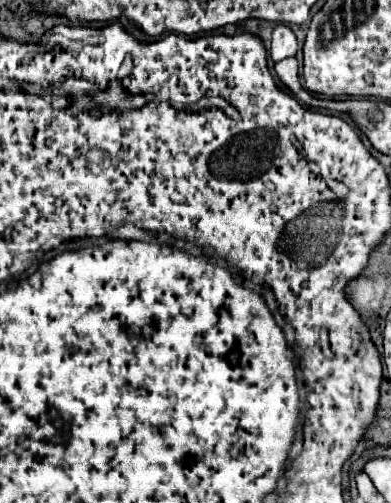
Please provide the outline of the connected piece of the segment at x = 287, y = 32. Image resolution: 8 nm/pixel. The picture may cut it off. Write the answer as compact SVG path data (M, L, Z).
M285 24L275 26L273 42L271 42L271 50L269 52L271 52L273 62L279 62L279 60L295 56L295 52L297 52L297 38L295 38L295 34L293 34L293 30L289 26L285 26Z

